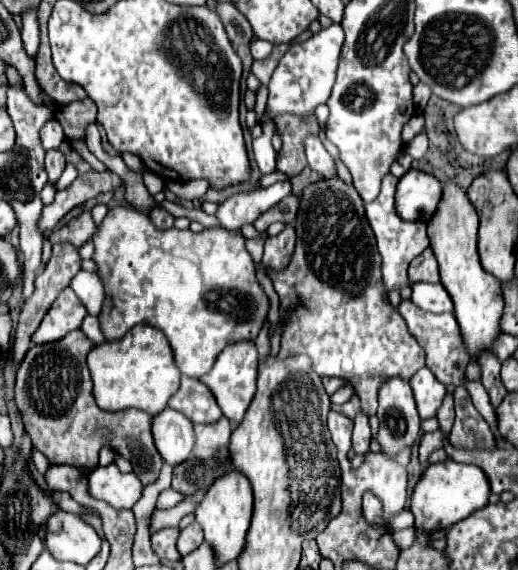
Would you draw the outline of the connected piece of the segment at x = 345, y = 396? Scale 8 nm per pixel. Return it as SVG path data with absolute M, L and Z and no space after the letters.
M346 384L346 386L342 386L338 392L334 392L330 398L332 398L332 404L338 404L338 406L342 406L342 404L346 404L348 400L350 400L350 396L352 396L352 386L350 384Z

